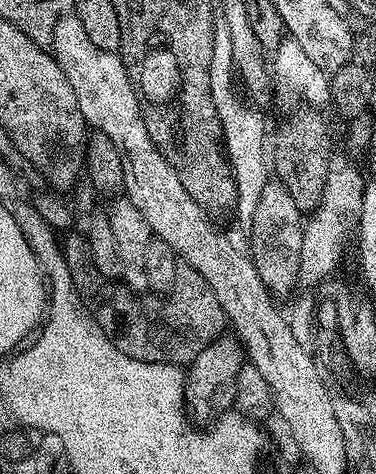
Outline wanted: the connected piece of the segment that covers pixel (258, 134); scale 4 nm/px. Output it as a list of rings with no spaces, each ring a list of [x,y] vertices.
[[[218,17],[214,20],[214,52],[210,66],[210,88],[212,89],[212,101],[216,105],[216,113],[222,122],[226,157],[230,161],[230,168],[234,170],[238,194],[236,215],[239,215],[242,221],[248,221],[256,213],[256,203],[260,201],[260,193],[264,193],[264,185],[268,182],[266,123],[262,120],[264,115],[261,110],[255,109],[245,98],[242,100],[238,96],[234,81],[236,82],[236,71],[232,57],[231,34],[224,19]]]

